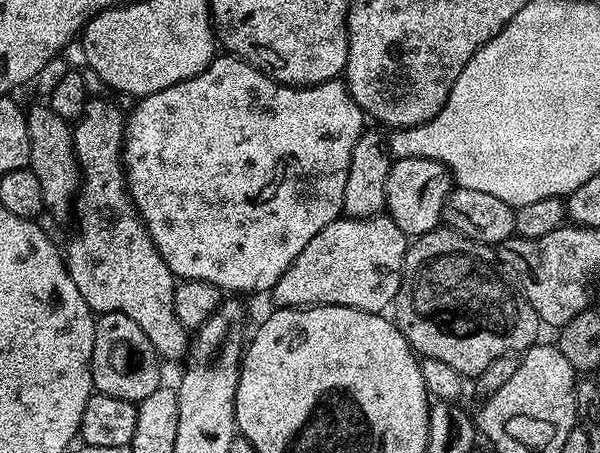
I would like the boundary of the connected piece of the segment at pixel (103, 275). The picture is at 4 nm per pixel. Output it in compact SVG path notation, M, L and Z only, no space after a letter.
M93 99L85 108L83 116L75 121L72 128L72 145L76 151L76 160L80 164L80 191L76 194L74 201L74 216L75 219L80 219L77 222L77 232L68 240L68 249L63 249L62 255L64 265L68 267L70 278L74 282L74 286L78 286L78 294L82 294L82 298L86 302L86 306L92 309L93 313L103 314L105 312L121 312L126 314L126 318L130 318L130 322L138 322L138 326L142 330L142 334L146 334L146 338L150 338L150 342L154 346L157 356L165 361L176 360L185 355L190 347L190 336L185 328L178 322L178 318L174 314L174 290L177 286L177 281L174 279L172 271L166 266L166 262L160 256L160 251L154 246L152 235L146 230L143 220L140 219L135 206L132 205L132 196L128 193L128 182L124 179L124 126L126 123L125 109L120 109L118 105L111 104L108 100Z

